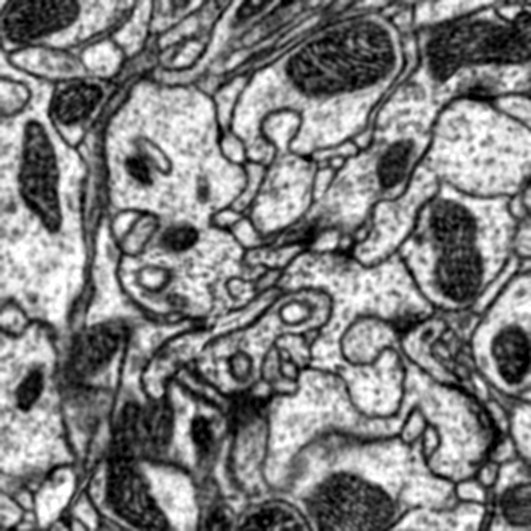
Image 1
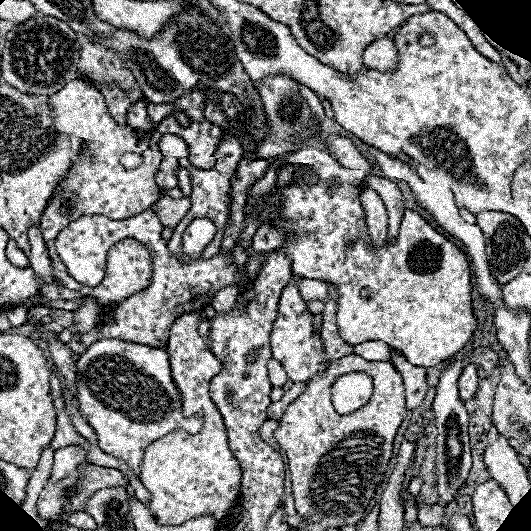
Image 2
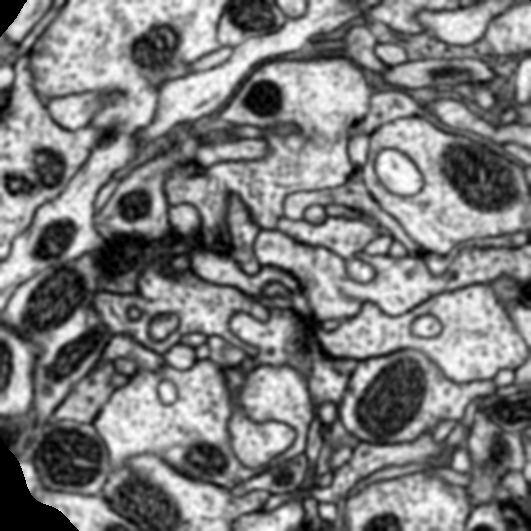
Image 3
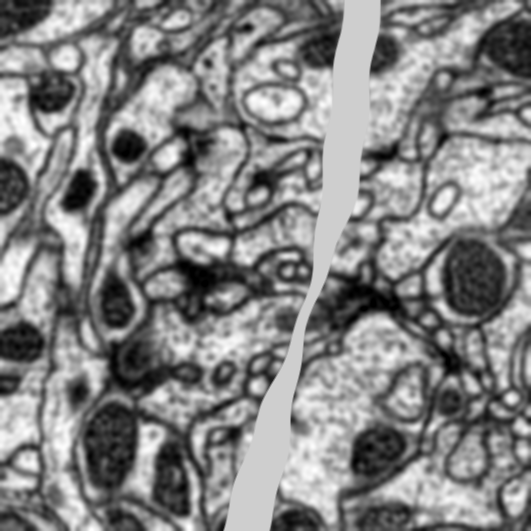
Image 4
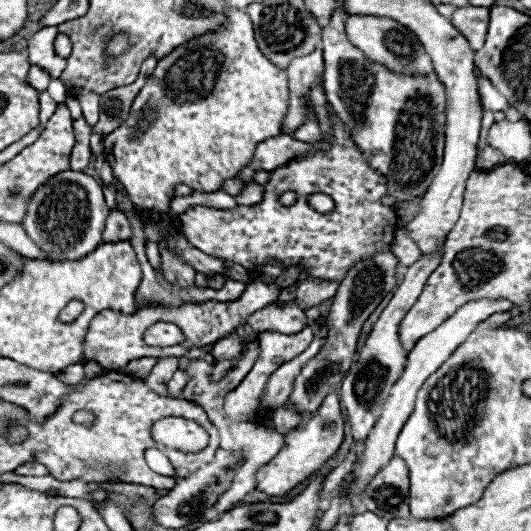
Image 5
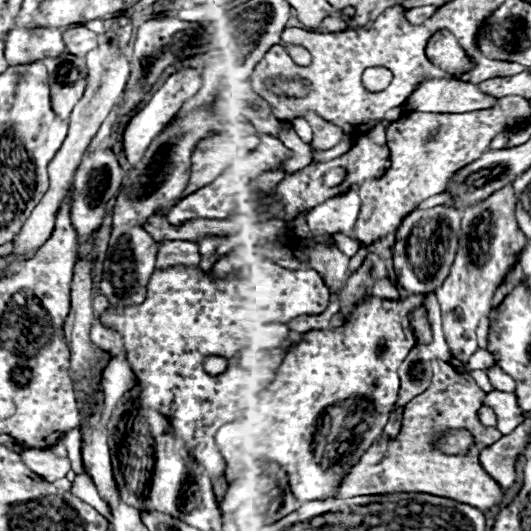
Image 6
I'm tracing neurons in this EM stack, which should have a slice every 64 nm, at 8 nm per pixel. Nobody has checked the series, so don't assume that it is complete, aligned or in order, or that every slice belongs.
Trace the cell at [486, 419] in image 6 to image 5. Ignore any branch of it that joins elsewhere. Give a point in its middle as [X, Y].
[62, 44]

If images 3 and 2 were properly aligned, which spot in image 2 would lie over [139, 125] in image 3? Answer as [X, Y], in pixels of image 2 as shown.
[372, 128]

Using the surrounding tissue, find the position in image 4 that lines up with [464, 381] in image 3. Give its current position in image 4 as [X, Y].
[515, 210]

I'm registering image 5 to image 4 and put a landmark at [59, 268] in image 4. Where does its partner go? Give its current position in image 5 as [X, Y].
[413, 313]

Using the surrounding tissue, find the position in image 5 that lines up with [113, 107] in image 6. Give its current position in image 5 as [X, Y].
[350, 461]

